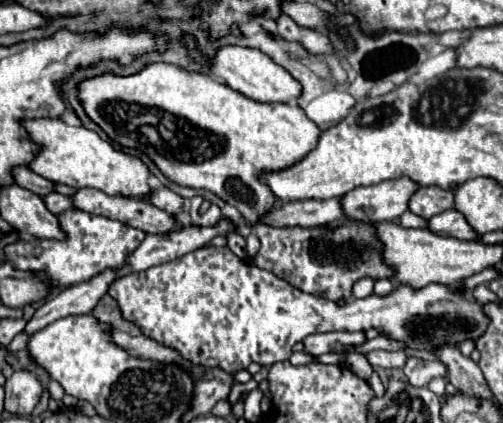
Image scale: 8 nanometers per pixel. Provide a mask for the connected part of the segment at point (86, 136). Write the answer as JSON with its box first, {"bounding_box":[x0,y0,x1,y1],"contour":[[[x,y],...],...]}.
{"bounding_box":[24,119,150,199],"contour":[[[30,119],[24,121],[24,127],[30,133],[30,139],[40,145],[40,153],[30,163],[30,169],[54,183],[64,183],[76,189],[92,187],[100,189],[108,195],[122,195],[122,197],[138,197],[144,199],[148,195],[150,185],[150,169],[146,163],[130,153],[118,151],[112,143],[100,139],[96,131],[86,127],[70,127],[62,119]]]}

